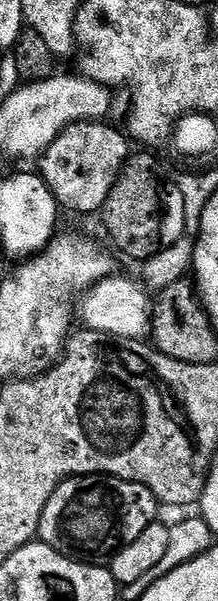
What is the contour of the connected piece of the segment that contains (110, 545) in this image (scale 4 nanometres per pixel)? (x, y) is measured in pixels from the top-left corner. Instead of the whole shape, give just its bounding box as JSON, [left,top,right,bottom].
[37,475,136,560]

